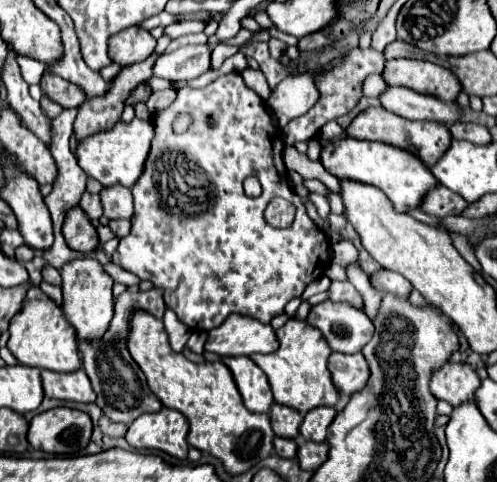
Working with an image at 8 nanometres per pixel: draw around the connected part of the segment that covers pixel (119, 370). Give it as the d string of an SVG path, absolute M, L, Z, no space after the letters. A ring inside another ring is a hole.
M162 289L138 291L136 295L134 293L118 295L116 305L114 305L114 319L112 319L108 331L96 341L80 341L82 363L86 369L86 375L92 381L92 389L96 393L96 405L102 409L102 413L110 421L130 425L136 417L140 417L144 413L156 413L162 409L158 397L146 385L144 373L140 371L140 367L128 353L128 325L130 325L132 313L146 311L146 313L152 313L154 317L162 319L164 309L166 309L162 297L164 297Z

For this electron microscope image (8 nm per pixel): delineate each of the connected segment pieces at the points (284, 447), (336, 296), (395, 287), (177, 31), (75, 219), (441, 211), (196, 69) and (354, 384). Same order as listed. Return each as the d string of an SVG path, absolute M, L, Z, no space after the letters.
M274 437L274 447L280 457L288 457L288 459L294 459L298 451L296 439L286 439L286 437Z
M334 281L330 285L330 299L332 301L348 301L354 307L362 307L362 295L354 289L354 285L350 281L344 281L344 283Z
M378 271L370 277L372 285L380 291L390 291L390 293L396 293L400 297L408 297L412 285L410 281L406 281L404 277L400 277L398 273L392 273L392 271Z
M197 20L172 23L165 28L164 35L171 39L175 39L177 36L202 32L205 27L206 23Z
M78 205L68 209L64 227L62 227L62 235L68 241L68 247L74 251L90 253L98 247L98 233L94 225L90 223L90 219L86 217L86 213Z
M436 185L424 195L420 209L426 215L442 219L448 215L460 215L460 209L464 209L464 205L468 205L468 203L464 199L456 197L456 193L452 193L450 189L444 189L444 185Z
M186 45L172 53L162 53L154 63L154 75L170 81L196 79L208 69L210 69L208 45Z
M332 353L328 359L332 383L340 395L352 395L368 381L368 363L362 353Z

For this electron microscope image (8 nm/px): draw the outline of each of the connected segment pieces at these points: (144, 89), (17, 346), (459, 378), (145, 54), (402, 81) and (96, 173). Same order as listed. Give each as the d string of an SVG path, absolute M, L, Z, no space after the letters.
M140 83L132 93L130 93L130 97L126 99L126 105L136 105L136 103L144 103L144 101L148 101L148 97L152 95L152 89L150 89L150 85L148 83Z
M30 287L28 295L22 303L22 309L12 317L10 321L10 339L8 349L12 355L28 365L28 367L40 367L50 371L76 371L80 369L80 353L78 353L78 337L72 325L66 321L62 309L46 297L40 287Z
M448 363L442 369L438 369L430 381L432 393L438 399L450 403L452 407L458 407L466 401L474 403L474 393L478 387L480 377L466 363Z
M128 27L112 35L108 53L114 59L114 63L118 63L120 67L128 67L148 59L154 53L154 47L156 39L148 31L138 27Z
M392 59L386 61L382 77L388 85L408 87L422 95L434 95L442 101L454 101L460 93L460 83L452 71L418 59Z
M136 117L128 125L118 121L110 129L110 133L96 133L96 135L78 143L78 149L76 149L78 165L84 169L86 175L94 177L104 187L120 183L120 185L132 189L144 171L144 163L146 163L146 157L150 153L152 137L154 137L154 123L150 119Z

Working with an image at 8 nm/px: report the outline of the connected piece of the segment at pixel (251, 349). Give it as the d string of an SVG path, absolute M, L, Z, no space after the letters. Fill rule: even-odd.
M228 315L226 321L208 331L206 351L226 355L274 353L278 349L276 333L270 325L244 315Z

